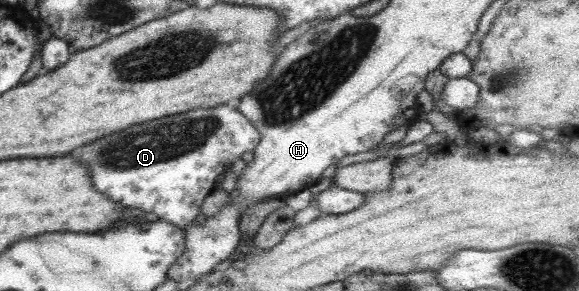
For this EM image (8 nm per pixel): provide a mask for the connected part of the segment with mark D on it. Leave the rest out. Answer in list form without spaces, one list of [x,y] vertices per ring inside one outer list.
[[[226,104],[184,111],[179,115],[169,115],[141,123],[113,135],[105,135],[93,143],[87,143],[71,153],[71,159],[85,165],[95,191],[103,193],[109,201],[118,205],[140,210],[148,217],[169,222],[178,228],[193,224],[200,211],[201,203],[213,191],[217,175],[226,171],[231,163],[245,151],[254,151],[259,142],[259,133],[241,112]]]

